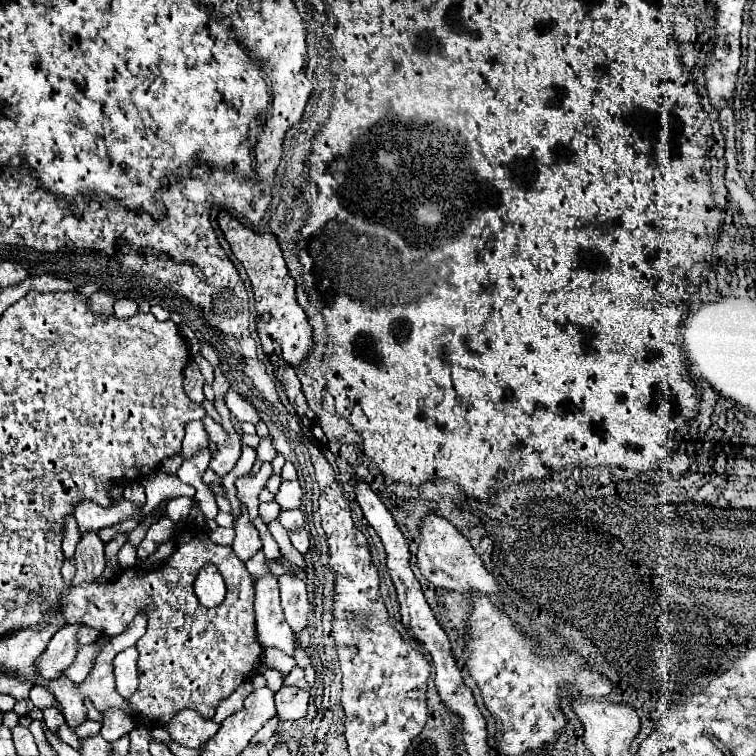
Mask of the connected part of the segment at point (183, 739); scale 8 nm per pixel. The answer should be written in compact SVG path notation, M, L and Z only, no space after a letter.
M181 709L175 717L171 717L169 723L163 725L163 729L175 742L191 749L198 749L219 731L219 725L213 719L205 721L193 709Z

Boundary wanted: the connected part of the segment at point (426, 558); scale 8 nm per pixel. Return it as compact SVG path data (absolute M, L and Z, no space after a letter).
M429 513L419 521L419 533L421 533L421 541L417 551L417 567L431 583L457 593L479 591L485 595L493 595L499 591L497 581L487 573L483 561L477 557L469 541L461 533L457 533L457 529L447 519Z

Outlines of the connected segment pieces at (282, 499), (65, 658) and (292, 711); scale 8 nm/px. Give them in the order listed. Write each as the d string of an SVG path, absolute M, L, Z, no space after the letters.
M283 481L279 493L275 495L275 501L281 505L281 509L297 509L297 507L301 507L299 481Z
M63 625L47 643L45 651L37 659L37 677L43 677L47 681L59 679L61 673L71 665L77 653L77 625Z
M275 695L277 713L279 713L281 721L301 719L305 715L305 711L307 711L307 701L309 699L277 699L277 695Z

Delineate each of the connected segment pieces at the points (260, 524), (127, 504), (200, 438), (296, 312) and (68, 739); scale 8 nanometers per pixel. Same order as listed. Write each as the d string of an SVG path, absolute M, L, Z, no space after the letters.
M261 517L255 519L255 527L259 529L259 535L261 535L261 541L263 541L265 557L267 557L267 559L283 559L281 553L279 553L279 549L277 549L277 543L275 543L273 535L269 533L269 529L267 529L267 525L265 525L265 521L263 521Z
M79 501L75 503L75 519L79 523L79 531L83 533L85 529L103 529L109 525L117 525L119 521L131 517L139 507L133 505L131 501L123 501L119 505L111 507L101 507L95 501Z
M189 421L185 427L185 439L183 439L183 457L195 455L203 445L207 445L207 433L203 429L201 421Z
M225 209L219 211L217 223L227 243L231 245L233 255L243 263L247 277L251 279L253 293L255 293L255 311L257 311L257 335L261 339L263 351L267 355L279 353L293 367L301 365L301 361L305 359L305 353L313 349L311 325L307 323L307 315L295 299L295 281L285 267L277 237L273 233L257 233L245 227Z
M63 723L59 729L57 729L57 735L65 741L65 743L69 743L73 749L77 749L79 747L79 737L67 727L67 723Z

